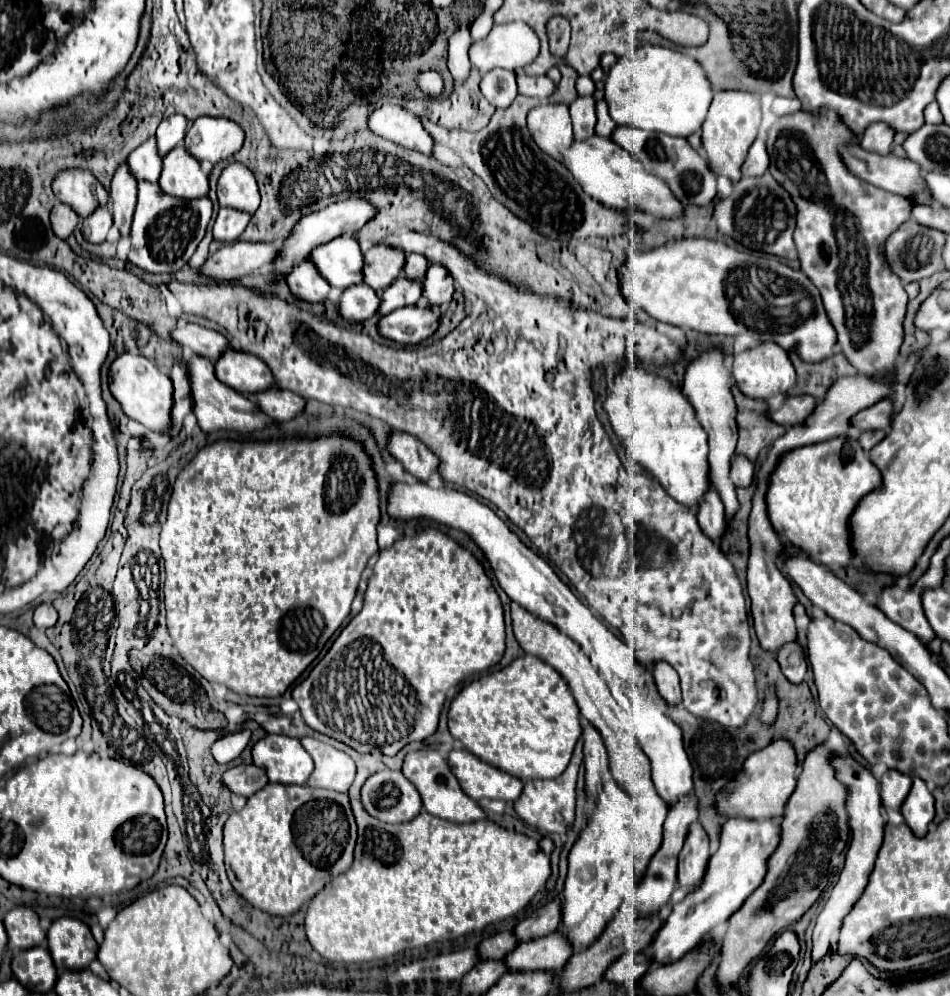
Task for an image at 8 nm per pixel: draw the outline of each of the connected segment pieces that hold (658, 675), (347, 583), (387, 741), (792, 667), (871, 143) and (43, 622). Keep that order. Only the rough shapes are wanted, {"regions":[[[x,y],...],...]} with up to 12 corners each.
{"regions":[[[655,662],[659,694],[669,704],[681,702],[679,678],[667,662]],[[343,436],[205,446],[161,528],[167,630],[281,696],[377,552]],[[429,528],[293,688],[309,728],[395,756],[503,654],[483,566]],[[799,642],[779,648],[781,672],[799,684],[807,672],[807,662]],[[875,122],[861,136],[861,148],[891,154],[895,132]],[[47,604],[35,608],[37,628],[51,628],[57,622],[55,608]]]}

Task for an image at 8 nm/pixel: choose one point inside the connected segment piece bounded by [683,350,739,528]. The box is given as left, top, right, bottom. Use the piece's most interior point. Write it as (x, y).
(706, 386)

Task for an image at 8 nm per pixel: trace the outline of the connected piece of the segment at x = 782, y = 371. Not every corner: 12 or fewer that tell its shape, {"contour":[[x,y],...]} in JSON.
{"contour":[[773,342],[735,354],[745,396],[767,400],[797,382],[787,352]]}

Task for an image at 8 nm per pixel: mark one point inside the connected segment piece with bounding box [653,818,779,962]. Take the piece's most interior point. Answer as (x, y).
(737, 868)

